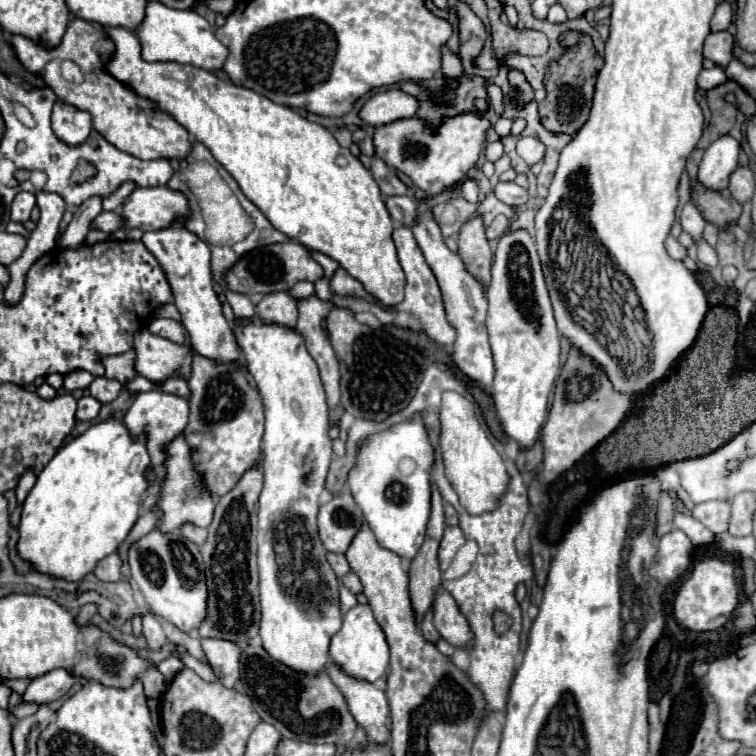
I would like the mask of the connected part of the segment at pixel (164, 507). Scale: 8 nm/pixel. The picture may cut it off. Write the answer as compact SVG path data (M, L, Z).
M183 435L177 437L169 449L169 459L165 461L167 467L167 477L163 483L163 493L155 505L155 509L163 511L163 525L159 527L163 533L167 531L175 531L181 527L183 521L195 521L195 525L199 527L209 527L211 519L213 519L213 511L215 511L215 501L211 499L207 487L199 481L199 475L193 471L193 463L191 463L191 449L185 443Z

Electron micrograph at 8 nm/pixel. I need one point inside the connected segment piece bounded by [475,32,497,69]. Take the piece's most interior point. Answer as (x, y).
(484, 59)

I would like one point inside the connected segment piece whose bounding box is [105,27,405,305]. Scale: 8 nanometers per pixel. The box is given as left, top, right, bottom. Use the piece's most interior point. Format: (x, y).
(316, 192)

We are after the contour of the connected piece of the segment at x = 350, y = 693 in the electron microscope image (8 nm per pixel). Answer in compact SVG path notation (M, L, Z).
M329 663L323 669L331 681L341 689L349 711L353 713L359 727L365 731L365 737L369 743L389 743L391 739L391 719L389 719L389 707L387 697L377 685L367 683L365 679L355 679L347 675L341 667L335 667L335 663Z

